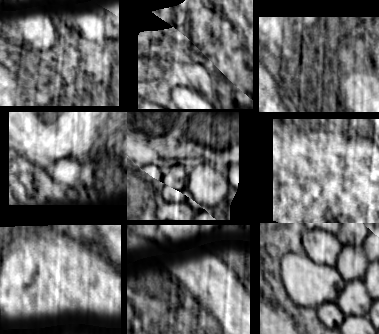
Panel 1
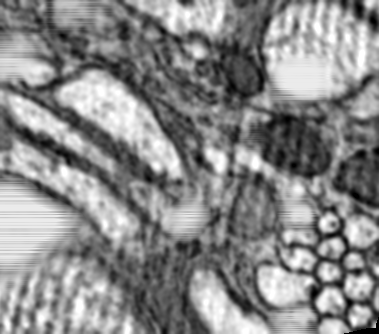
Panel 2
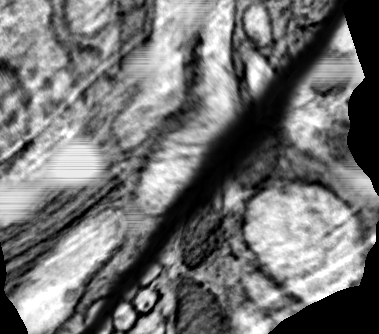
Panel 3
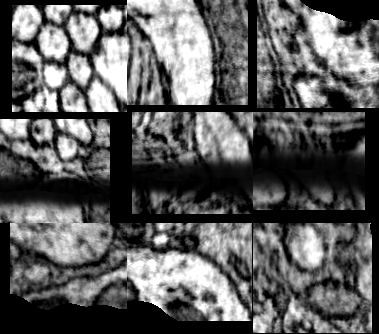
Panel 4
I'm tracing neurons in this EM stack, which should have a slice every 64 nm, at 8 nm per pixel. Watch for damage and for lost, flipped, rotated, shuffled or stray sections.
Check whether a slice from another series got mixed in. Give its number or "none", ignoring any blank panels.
none

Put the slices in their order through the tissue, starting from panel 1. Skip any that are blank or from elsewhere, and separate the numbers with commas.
1, 2, 3, 4

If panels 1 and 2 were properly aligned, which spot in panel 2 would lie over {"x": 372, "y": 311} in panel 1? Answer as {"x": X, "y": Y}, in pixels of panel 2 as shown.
{"x": 349, "y": 311}

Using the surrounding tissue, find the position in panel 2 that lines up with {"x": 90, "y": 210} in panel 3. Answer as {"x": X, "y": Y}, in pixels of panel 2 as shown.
{"x": 177, "y": 288}

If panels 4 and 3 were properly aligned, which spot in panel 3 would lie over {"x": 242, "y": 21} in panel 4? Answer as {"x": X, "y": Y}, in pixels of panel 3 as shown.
{"x": 44, "y": 208}

